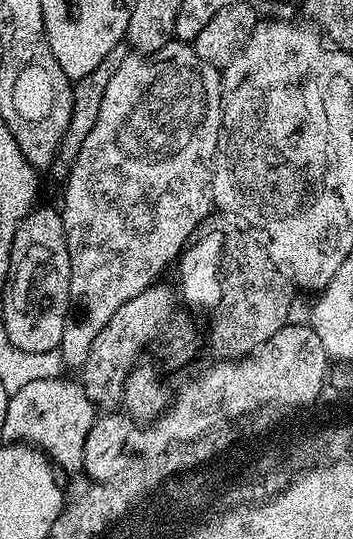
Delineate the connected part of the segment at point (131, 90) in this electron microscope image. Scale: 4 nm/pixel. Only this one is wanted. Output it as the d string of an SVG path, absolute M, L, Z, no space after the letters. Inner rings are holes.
M175 39L153 53L129 55L106 87L98 119L64 189L64 234L70 251L70 320L62 327L58 350L65 366L83 367L94 339L122 303L157 284L160 272L175 262L213 212L212 166L220 142L221 70L202 63L191 44Z

